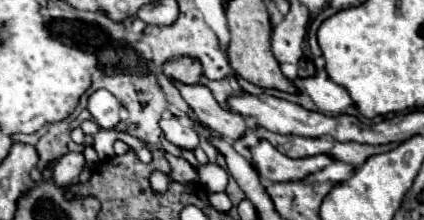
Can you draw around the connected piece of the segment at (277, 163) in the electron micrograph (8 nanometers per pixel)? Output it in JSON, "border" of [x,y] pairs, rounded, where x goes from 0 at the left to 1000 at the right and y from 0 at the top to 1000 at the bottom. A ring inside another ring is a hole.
{"border":[[[611,636],[606,664],[587,673],[597,709],[597,755],[606,791],[620,818],[634,827],[682,827],[682,818],[710,818],[733,782],[762,773],[771,745],[781,745],[776,709],[729,709],[729,718],[677,718],[653,673],[644,673],[630,636]]]}

